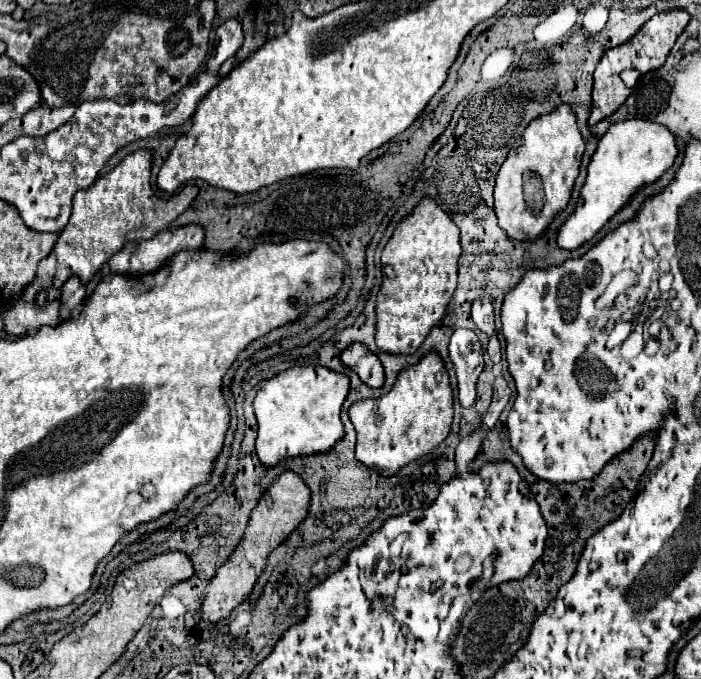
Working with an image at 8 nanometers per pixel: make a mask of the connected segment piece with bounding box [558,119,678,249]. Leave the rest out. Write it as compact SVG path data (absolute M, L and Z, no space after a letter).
M632 119L612 125L600 139L596 153L588 165L586 183L582 187L574 215L560 227L558 245L562 249L578 249L590 241L622 207L630 203L642 185L650 185L672 167L678 155L674 135L660 123Z

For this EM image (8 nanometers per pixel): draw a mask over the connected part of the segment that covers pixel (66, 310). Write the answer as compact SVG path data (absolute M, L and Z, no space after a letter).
M70 277L64 287L62 287L62 297L60 297L60 317L68 319L72 317L84 303L86 299L86 287L80 283L78 277Z

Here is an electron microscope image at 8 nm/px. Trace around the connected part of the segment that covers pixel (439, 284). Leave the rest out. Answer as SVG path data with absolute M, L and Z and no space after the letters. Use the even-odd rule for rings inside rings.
M424 197L414 209L414 213L396 225L394 235L382 253L384 279L382 279L382 289L378 293L378 299L376 299L376 315L378 315L376 345L382 353L412 355L422 345L430 329L440 325L442 317L448 311L452 293L456 289L460 255L462 255L460 229L430 197Z

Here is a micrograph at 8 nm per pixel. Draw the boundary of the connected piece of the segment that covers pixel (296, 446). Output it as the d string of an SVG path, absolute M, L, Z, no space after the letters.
M292 367L268 381L260 383L258 395L254 399L254 411L258 419L258 437L256 437L256 453L264 467L274 467L284 459L314 455L330 451L342 437L344 425L340 421L340 409L350 389L350 379L344 373L332 373L326 367Z

